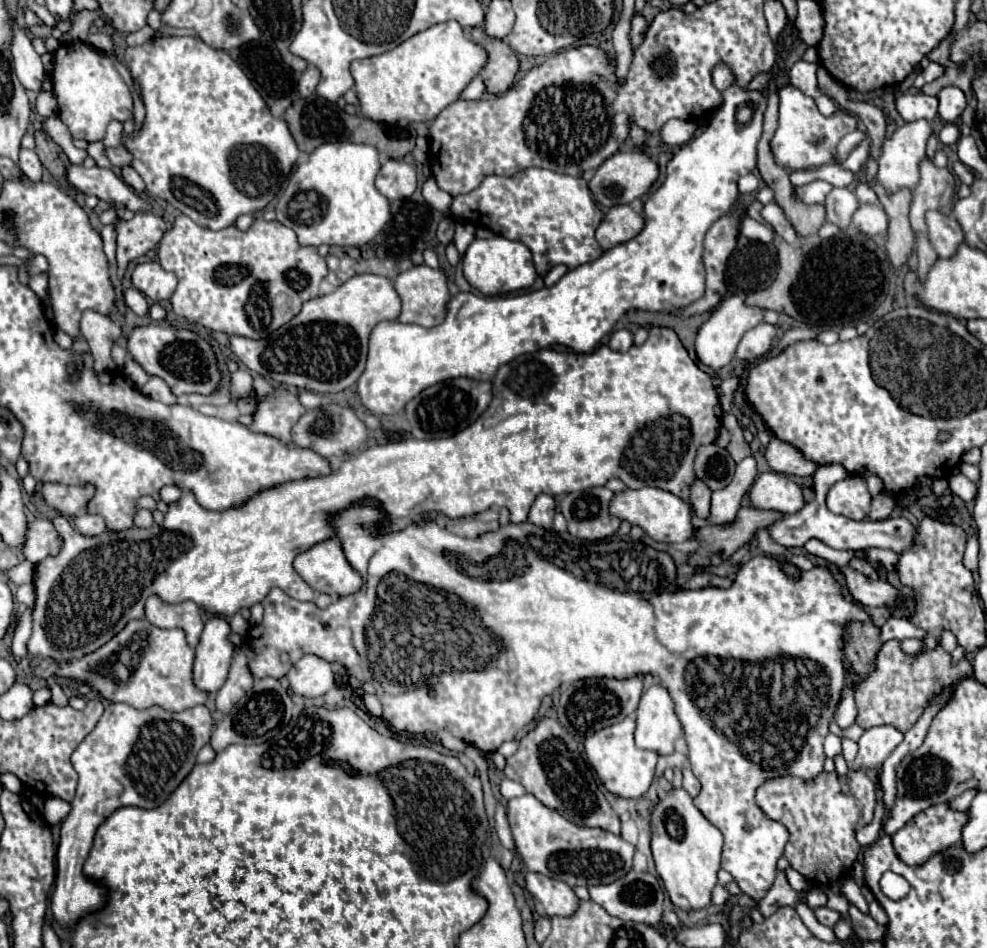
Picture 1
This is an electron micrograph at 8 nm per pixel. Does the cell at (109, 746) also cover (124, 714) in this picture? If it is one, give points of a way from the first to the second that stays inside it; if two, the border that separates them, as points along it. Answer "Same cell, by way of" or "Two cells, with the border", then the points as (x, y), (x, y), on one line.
Same cell, by way of (120, 731)

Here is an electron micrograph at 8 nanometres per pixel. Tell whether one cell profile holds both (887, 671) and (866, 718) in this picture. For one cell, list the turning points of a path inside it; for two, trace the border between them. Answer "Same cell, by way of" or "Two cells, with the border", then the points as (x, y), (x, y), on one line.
Same cell, by way of (861, 706)

